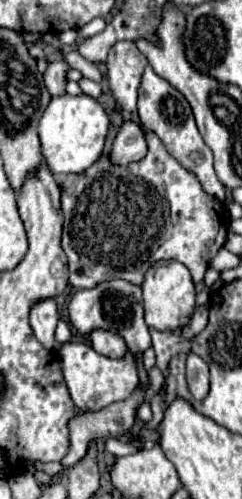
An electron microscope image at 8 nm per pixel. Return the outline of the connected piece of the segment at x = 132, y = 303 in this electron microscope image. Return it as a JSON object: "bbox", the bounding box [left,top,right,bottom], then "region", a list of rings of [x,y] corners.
{"bbox":[68,281,152,385],"region":[[[106,281],[100,283],[94,289],[86,289],[86,291],[76,291],[70,299],[68,305],[68,317],[70,323],[78,329],[78,333],[82,335],[90,335],[94,329],[108,329],[116,335],[120,335],[128,349],[132,351],[132,355],[136,357],[136,369],[140,373],[140,385],[148,385],[148,373],[142,365],[142,353],[152,345],[150,343],[150,333],[148,327],[144,323],[144,309],[142,309],[142,289],[136,285],[130,285],[128,281]]]}

